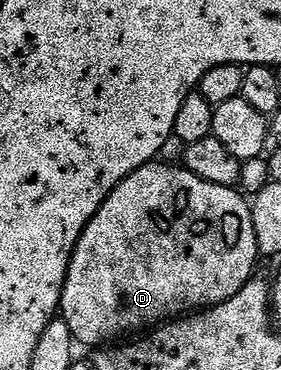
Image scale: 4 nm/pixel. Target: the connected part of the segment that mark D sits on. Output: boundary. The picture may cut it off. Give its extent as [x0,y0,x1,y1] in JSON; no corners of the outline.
[59,161,258,349]

